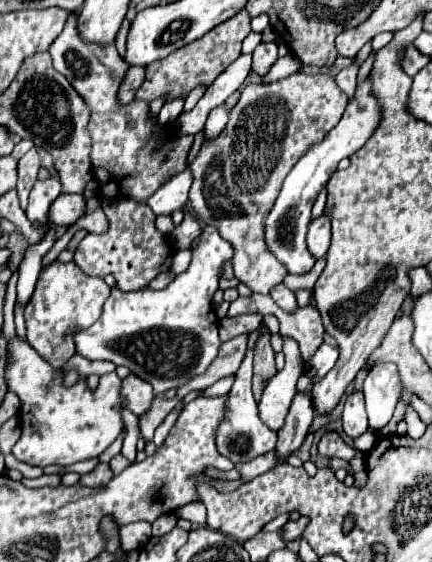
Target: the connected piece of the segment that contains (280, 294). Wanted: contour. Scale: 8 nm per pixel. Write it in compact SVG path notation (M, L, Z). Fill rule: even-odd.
M282 283L270 291L270 297L272 297L274 303L276 303L278 307L282 307L284 311L296 311L296 309L298 309L294 293L292 293L288 287L284 287Z

